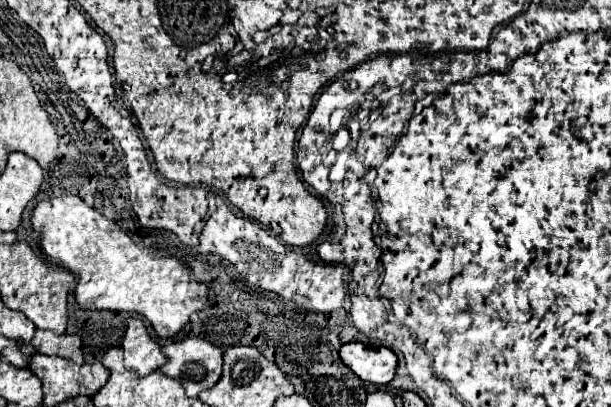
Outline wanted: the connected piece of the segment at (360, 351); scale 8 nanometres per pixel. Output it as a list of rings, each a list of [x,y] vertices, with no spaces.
[[[350,342],[340,348],[342,362],[364,382],[390,384],[396,376],[398,358],[390,348]]]

